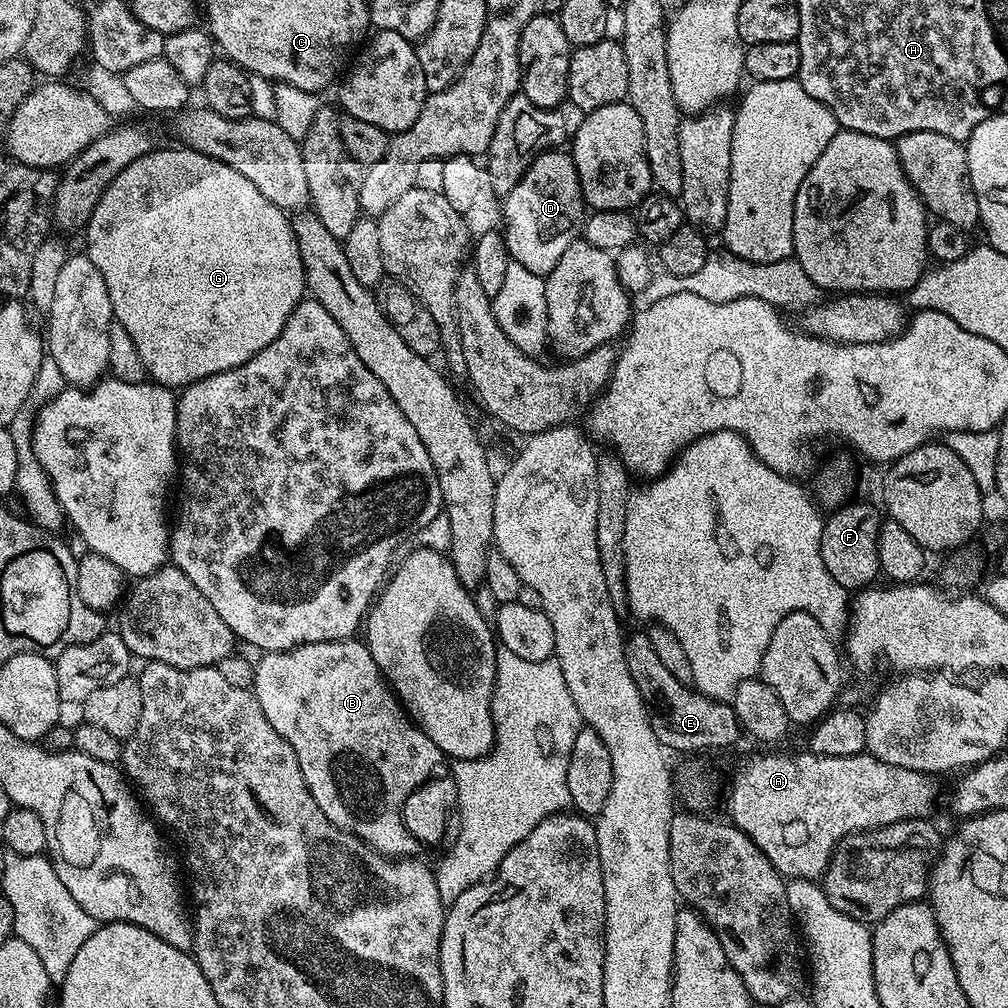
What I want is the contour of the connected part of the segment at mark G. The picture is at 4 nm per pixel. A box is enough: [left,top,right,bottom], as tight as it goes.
[86,146,306,390]

